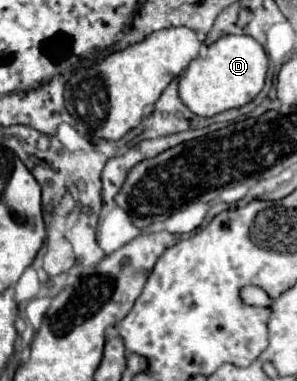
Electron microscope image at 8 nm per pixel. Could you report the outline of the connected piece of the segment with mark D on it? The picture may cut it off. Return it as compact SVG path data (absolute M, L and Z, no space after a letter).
M245 35L221 37L207 47L205 57L193 59L187 69L179 75L179 99L201 117L213 117L227 109L247 105L265 85L267 55L263 47Z

